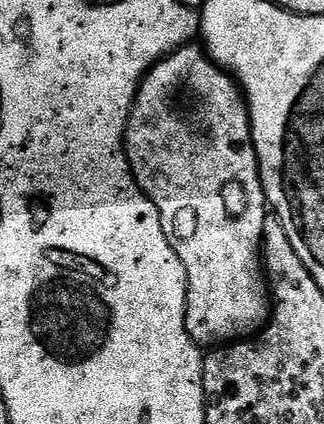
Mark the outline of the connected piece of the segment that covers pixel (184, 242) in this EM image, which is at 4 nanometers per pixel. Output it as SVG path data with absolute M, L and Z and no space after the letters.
M187 44L166 55L157 62L138 85L138 95L130 110L130 119L126 125L126 158L130 162L130 170L138 182L138 189L156 204L160 212L160 224L164 228L164 236L168 236L168 244L180 256L180 264L184 264L186 273L186 331L188 336L199 347L214 348L219 344L233 344L239 340L249 339L257 335L270 321L272 299L268 289L264 263L262 261L262 233L264 220L268 217L266 194L262 191L262 171L258 169L258 157L254 151L254 137L250 131L250 108L233 77L221 66L216 65L198 44Z

